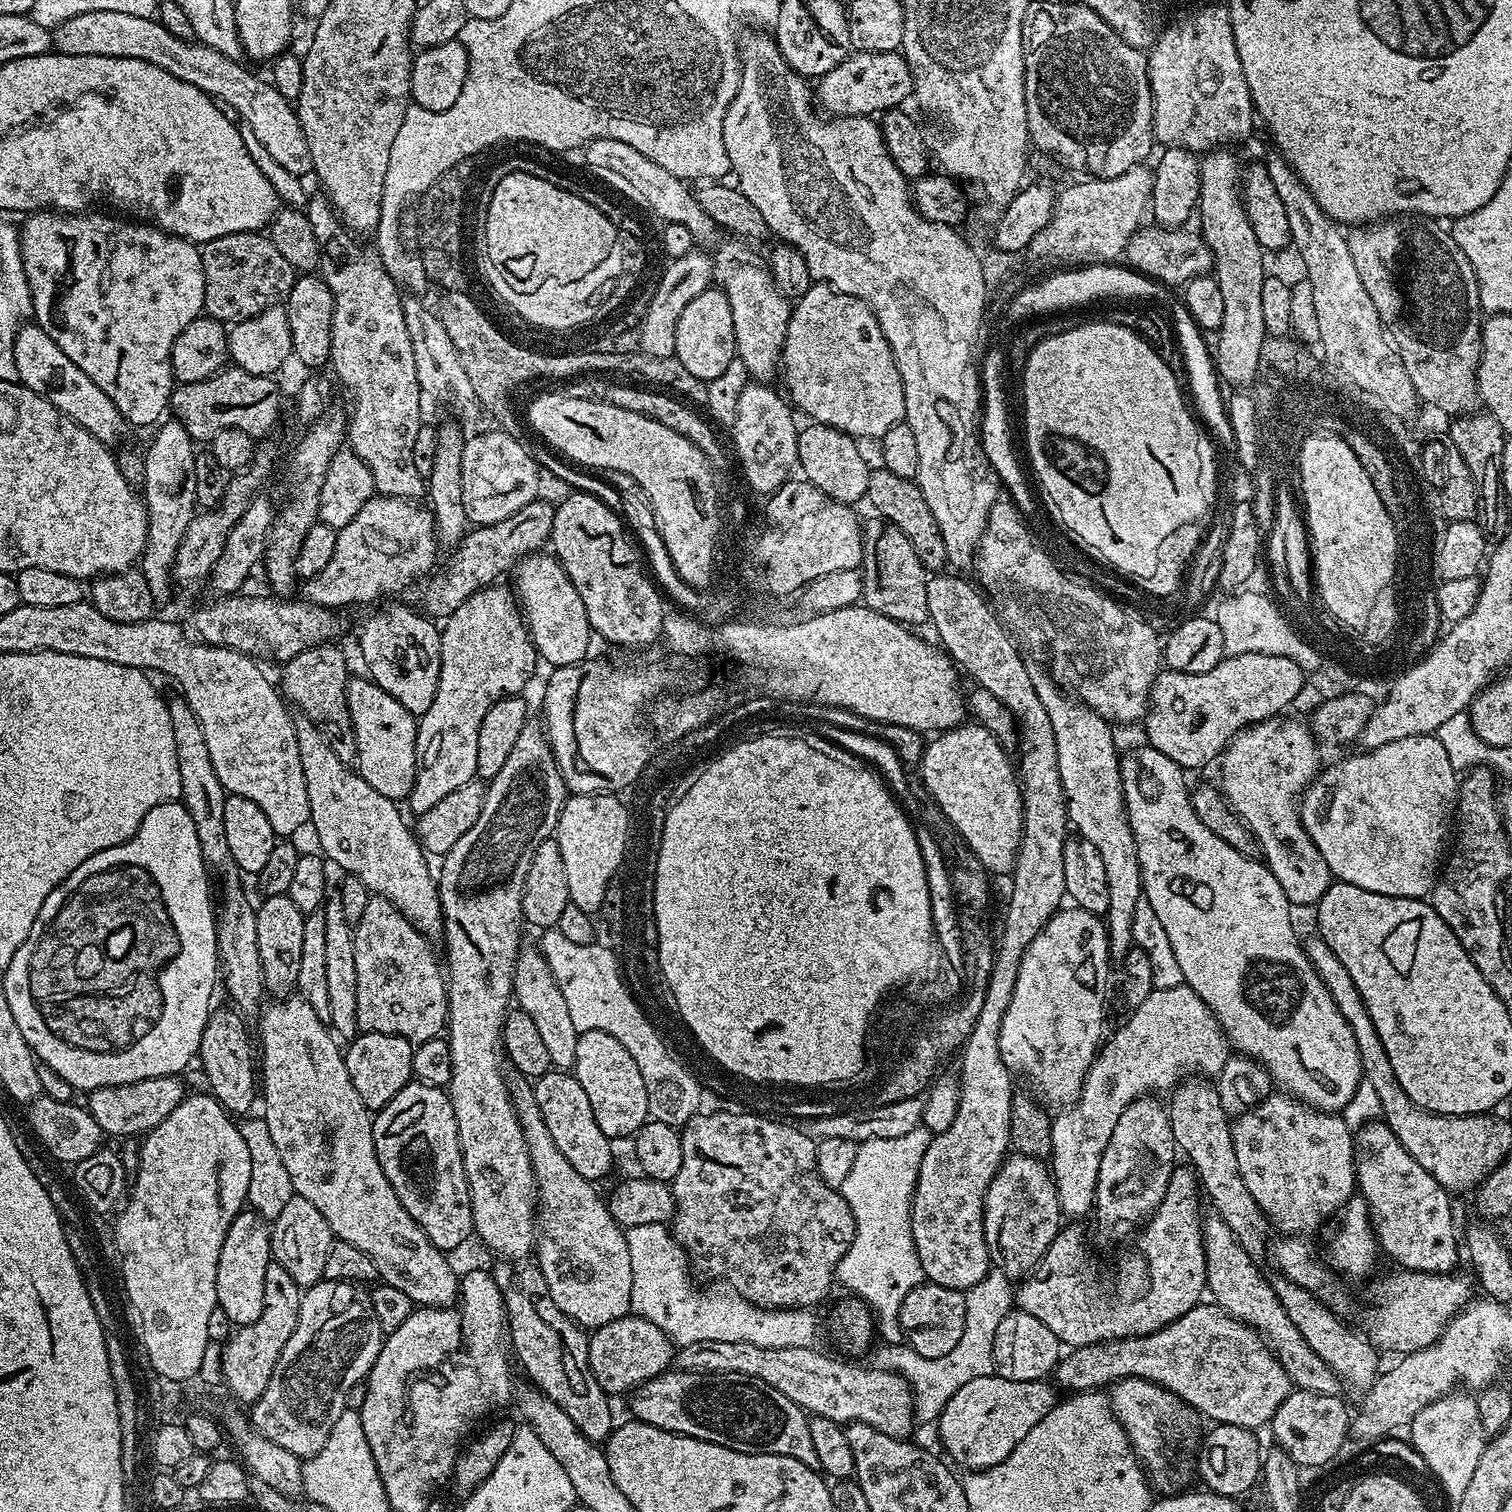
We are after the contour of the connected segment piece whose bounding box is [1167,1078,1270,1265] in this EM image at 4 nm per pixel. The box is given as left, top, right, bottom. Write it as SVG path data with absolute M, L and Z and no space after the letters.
M1188 1078L1171 1093L1172 1104L1167 1105L1172 1119L1170 1130L1174 1130L1174 1142L1181 1153L1188 1155L1187 1163L1196 1173L1203 1195L1212 1202L1215 1213L1238 1238L1242 1250L1250 1254L1255 1264L1263 1265L1270 1252L1270 1225L1258 1202L1254 1202L1250 1190L1242 1182L1238 1170L1238 1154L1234 1154L1234 1140L1230 1118L1225 1115L1218 1098L1218 1090L1207 1079Z

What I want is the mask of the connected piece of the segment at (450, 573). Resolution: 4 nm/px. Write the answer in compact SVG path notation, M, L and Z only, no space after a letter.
M537 498L522 506L522 510L510 514L510 518L502 518L502 522L473 527L464 535L462 543L451 551L448 565L444 569L441 567L423 585L423 611L432 618L446 618L454 614L454 610L458 610L458 606L462 606L462 602L466 602L473 594L497 583L504 578L500 576L507 572L509 575L524 557L539 553L543 549L540 547L543 544L545 547L552 539L555 513L551 503L548 505L543 498Z

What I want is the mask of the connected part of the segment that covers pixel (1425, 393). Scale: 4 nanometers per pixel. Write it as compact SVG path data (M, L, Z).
M1407 215L1385 218L1367 230L1349 231L1347 238L1362 286L1366 286L1366 294L1370 294L1374 301L1384 330L1396 345L1419 399L1445 412L1448 418L1471 413L1481 403L1478 366L1482 346L1482 309L1474 266L1470 266L1470 258L1458 250L1458 242L1454 242L1451 231L1441 221Z

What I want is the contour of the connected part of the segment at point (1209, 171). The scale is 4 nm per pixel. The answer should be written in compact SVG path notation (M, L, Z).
M1212 150L1200 162L1198 231L1212 251L1214 275L1222 290L1222 326L1214 336L1214 361L1225 385L1248 384L1257 379L1259 356L1268 336L1262 322L1262 282L1266 253L1254 238L1254 226L1246 218L1242 195L1242 163L1232 150Z

